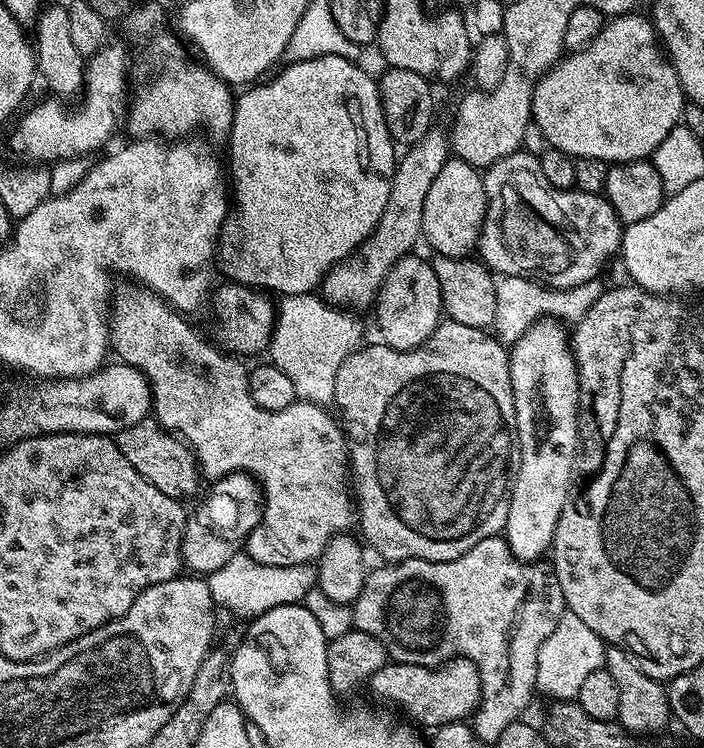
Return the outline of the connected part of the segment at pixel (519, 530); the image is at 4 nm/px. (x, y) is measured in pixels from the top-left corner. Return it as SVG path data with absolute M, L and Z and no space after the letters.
M541 318L532 324L525 333L522 334L515 344L511 345L508 354L508 365L510 366L510 382L512 383L512 393L514 394L514 414L516 422L514 425L514 436L518 441L518 464L520 460L520 473L515 473L510 484L510 499L508 501L508 521L504 524L503 535L508 541L508 548L514 556L525 562L534 562L540 555L547 553L552 546L554 530L558 526L558 518L562 514L564 504L570 495L570 485L574 480L574 469L578 464L578 437L580 434L580 370L576 367L576 358L572 355L572 346L569 333L564 333L565 325L557 319Z

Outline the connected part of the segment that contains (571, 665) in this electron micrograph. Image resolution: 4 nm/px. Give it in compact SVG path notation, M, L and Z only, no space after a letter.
M565 611L564 617L554 626L554 634L542 642L538 650L538 674L536 675L536 690L542 697L549 696L549 701L562 700L575 701L578 689L583 680L594 670L605 667L606 645L582 618L578 618L573 612Z

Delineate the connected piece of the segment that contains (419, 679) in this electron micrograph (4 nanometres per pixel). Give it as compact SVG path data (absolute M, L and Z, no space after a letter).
M456 656L435 668L388 662L372 675L371 686L378 699L405 708L417 725L425 724L429 730L438 729L448 723L467 721L480 707L482 694L478 666L474 666L464 656Z

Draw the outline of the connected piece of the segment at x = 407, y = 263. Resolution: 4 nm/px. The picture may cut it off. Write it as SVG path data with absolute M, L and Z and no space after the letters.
M416 255L402 257L390 269L374 305L379 339L399 352L414 350L425 344L442 319L442 294L438 290L438 278L434 275L431 263Z

